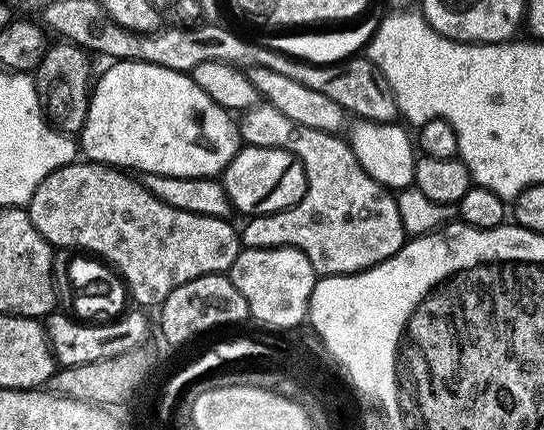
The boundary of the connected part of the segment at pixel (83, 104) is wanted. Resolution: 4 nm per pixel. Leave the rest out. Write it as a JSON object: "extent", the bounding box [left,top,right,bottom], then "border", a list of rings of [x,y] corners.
{"extent":[35,40,91,136],"border":[[[57,40],[50,45],[41,57],[41,63],[35,67],[37,95],[41,101],[50,126],[61,133],[77,136],[85,126],[89,111],[89,95],[91,93],[91,78],[89,82],[90,55],[84,49],[68,40]]]}

